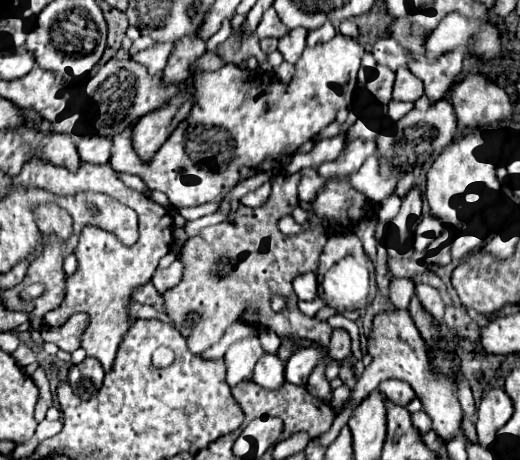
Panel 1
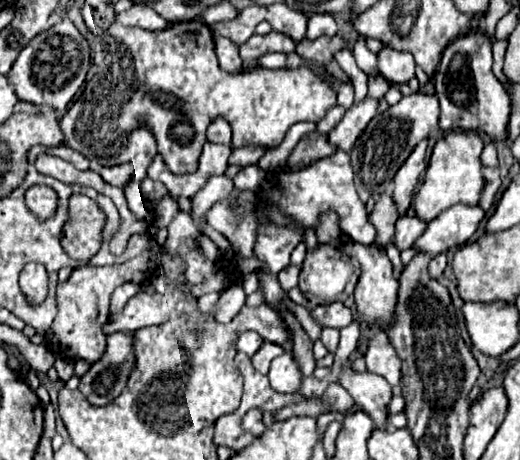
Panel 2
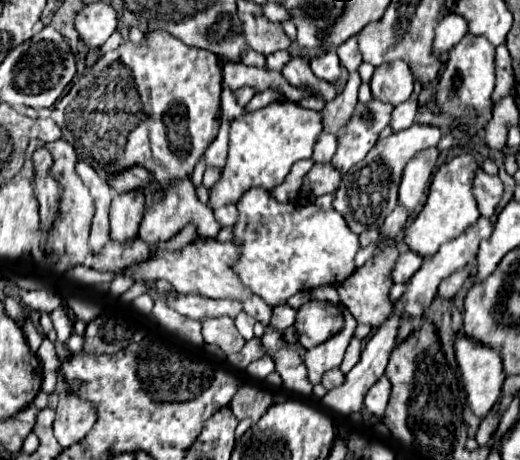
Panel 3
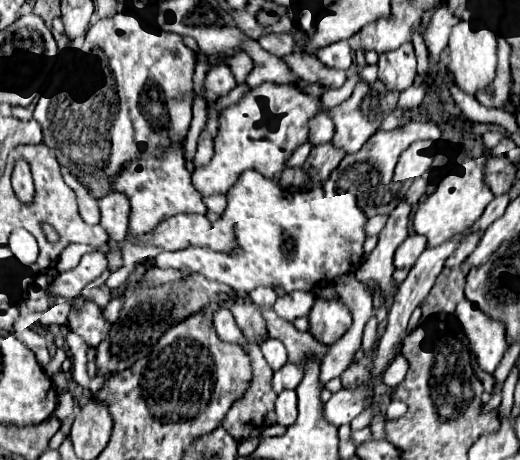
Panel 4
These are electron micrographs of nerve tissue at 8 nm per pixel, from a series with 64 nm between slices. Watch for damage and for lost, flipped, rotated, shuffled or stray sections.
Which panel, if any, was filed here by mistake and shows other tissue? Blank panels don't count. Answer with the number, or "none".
none

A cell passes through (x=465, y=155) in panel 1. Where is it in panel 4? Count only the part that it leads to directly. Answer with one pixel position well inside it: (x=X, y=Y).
(x=457, y=206)

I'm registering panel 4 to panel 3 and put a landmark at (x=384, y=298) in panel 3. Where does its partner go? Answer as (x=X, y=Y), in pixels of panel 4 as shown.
(x=395, y=280)

